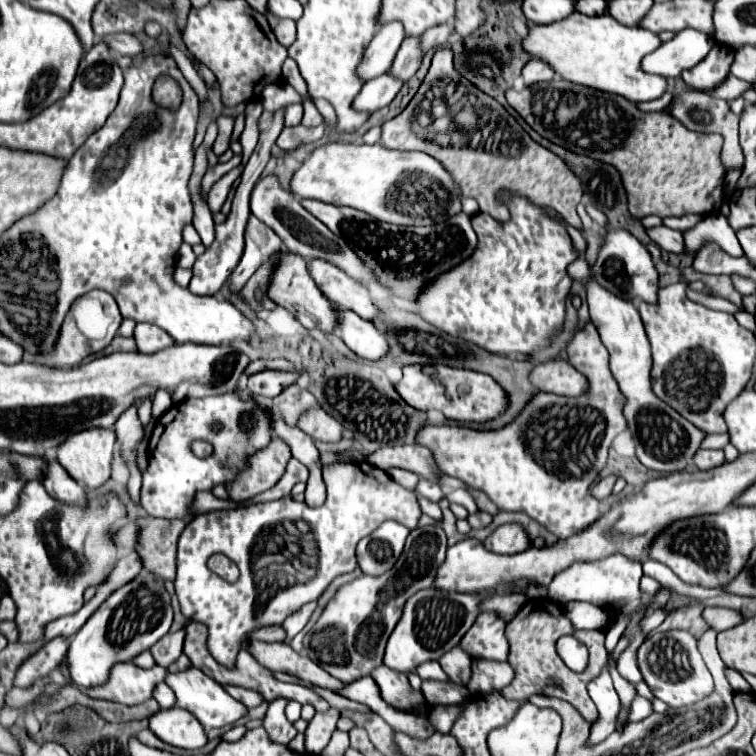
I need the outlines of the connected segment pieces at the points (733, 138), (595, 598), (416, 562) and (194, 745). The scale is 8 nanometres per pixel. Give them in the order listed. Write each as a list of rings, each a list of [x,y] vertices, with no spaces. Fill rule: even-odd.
[[[685,84],[677,86],[677,98],[675,98],[671,116],[677,118],[679,122],[683,122],[689,130],[721,134],[725,138],[725,144],[723,144],[723,150],[721,150],[721,162],[723,162],[725,170],[739,170],[739,172],[743,172],[745,156],[743,156],[743,150],[739,146],[739,116],[735,116],[729,110],[725,100],[711,98],[711,96],[707,96],[703,92],[685,92],[683,88],[689,88],[689,86],[685,86]]]
[[[621,554],[603,558],[597,562],[577,562],[553,578],[553,582],[549,584],[549,600],[557,602],[559,606],[565,606],[565,602],[571,602],[571,600],[585,600],[591,604],[625,600],[627,606],[623,608],[623,612],[635,614],[637,610],[641,610],[651,600],[649,594],[643,594],[639,590],[641,576],[643,576],[641,564],[629,560]]]
[[[439,526],[411,530],[405,550],[393,570],[379,578],[363,574],[335,592],[315,622],[315,628],[303,638],[305,654],[345,684],[371,674],[371,670],[383,662],[387,638],[401,618],[405,600],[417,590],[433,584],[433,574],[437,566],[441,566],[441,560],[445,560],[445,550],[447,538]]]
[[[179,706],[159,710],[157,714],[153,714],[149,718],[149,728],[163,742],[177,748],[199,750],[207,744],[207,734],[201,722],[197,722],[193,714],[189,714],[187,710],[181,710]]]

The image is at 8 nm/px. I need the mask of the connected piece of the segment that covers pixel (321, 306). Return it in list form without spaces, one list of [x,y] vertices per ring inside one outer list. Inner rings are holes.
[[[279,252],[277,262],[273,266],[273,272],[269,276],[269,288],[267,296],[277,304],[289,310],[307,330],[321,330],[325,334],[331,334],[337,328],[337,312],[335,306],[319,292],[313,278],[307,272],[307,264],[301,256],[291,252]]]

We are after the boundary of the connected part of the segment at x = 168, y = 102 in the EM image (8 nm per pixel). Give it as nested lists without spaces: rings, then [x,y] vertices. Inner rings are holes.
[[[167,76],[157,78],[157,82],[153,86],[153,102],[161,108],[177,110],[177,106],[181,104],[181,88],[177,86],[175,80],[171,80]]]

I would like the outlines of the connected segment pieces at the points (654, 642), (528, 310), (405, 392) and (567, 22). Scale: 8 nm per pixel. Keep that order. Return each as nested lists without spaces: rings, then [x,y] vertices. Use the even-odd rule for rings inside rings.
[[[683,630],[657,632],[651,638],[645,638],[645,642],[637,648],[637,666],[653,696],[663,700],[669,708],[691,706],[713,690],[713,676],[697,650],[697,640]]]
[[[501,190],[499,202],[509,208],[511,220],[507,224],[499,224],[489,214],[475,214],[471,218],[471,224],[479,236],[475,252],[465,262],[457,264],[455,270],[441,274],[441,278],[437,278],[433,286],[425,286],[421,298],[417,298],[417,312],[425,322],[437,326],[439,330],[473,342],[483,350],[489,350],[491,354],[527,356],[533,350],[545,348],[551,342],[551,336],[555,336],[563,326],[565,298],[573,282],[567,274],[567,264],[579,256],[573,250],[565,220],[545,218],[545,214],[541,214],[541,210],[545,210],[543,206],[533,204],[529,198],[519,196],[511,190]]]
[[[403,366],[403,378],[395,384],[397,394],[417,410],[439,410],[449,420],[485,422],[507,406],[505,390],[491,376],[451,366]]]
[[[579,12],[569,14],[561,22],[529,24],[529,32],[521,42],[531,58],[547,62],[563,80],[611,92],[631,102],[653,100],[667,90],[667,78],[641,70],[643,56],[659,48],[659,44],[657,34],[637,26],[623,26],[609,14],[585,16]]]

